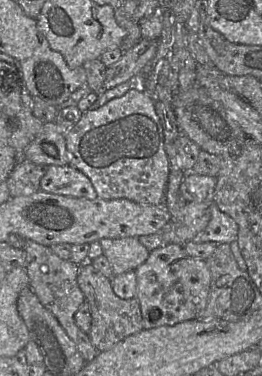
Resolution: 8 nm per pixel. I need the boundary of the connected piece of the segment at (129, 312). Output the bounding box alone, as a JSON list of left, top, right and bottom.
[77,261,143,352]

